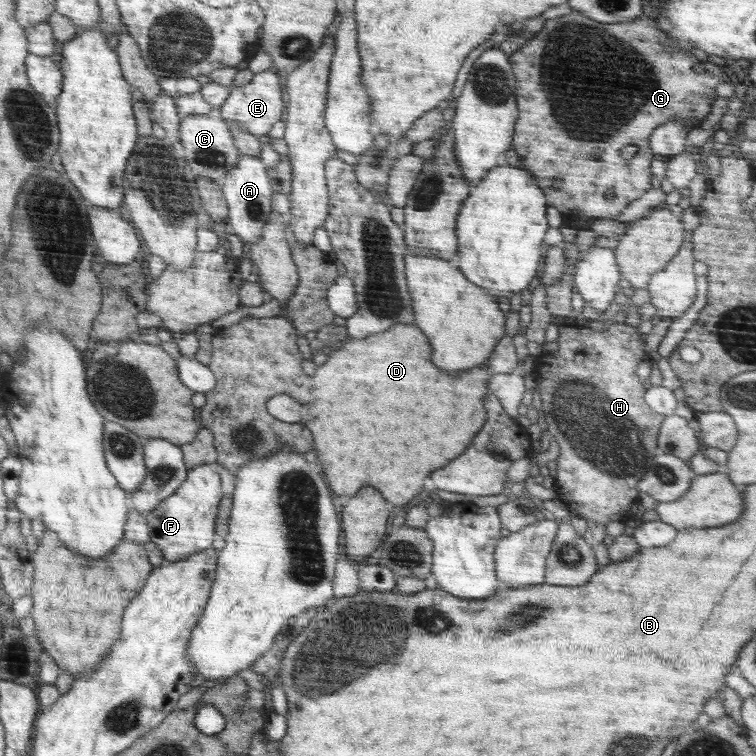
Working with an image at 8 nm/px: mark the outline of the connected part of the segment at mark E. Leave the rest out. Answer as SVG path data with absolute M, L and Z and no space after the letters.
M274 69L254 74L252 80L244 86L232 86L228 99L220 106L221 118L226 122L234 122L253 136L266 136L272 128L272 124L280 121L284 114L284 100L280 98L282 86L278 82L278 76Z

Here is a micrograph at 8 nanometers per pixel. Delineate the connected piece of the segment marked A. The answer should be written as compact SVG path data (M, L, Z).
M241 155L240 162L230 171L228 176L221 181L221 191L225 196L229 213L226 226L231 232L240 237L246 243L256 244L262 240L266 220L270 216L270 198L272 198L271 178L268 176L268 168L258 156Z

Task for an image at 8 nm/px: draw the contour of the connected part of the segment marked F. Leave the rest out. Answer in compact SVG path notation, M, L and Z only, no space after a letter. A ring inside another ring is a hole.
M201 464L189 469L188 478L181 487L152 512L145 514L150 542L153 542L162 552L163 557L170 562L182 560L186 556L206 551L214 544L214 520L218 512L218 502L222 500L220 476L212 470L214 465Z

